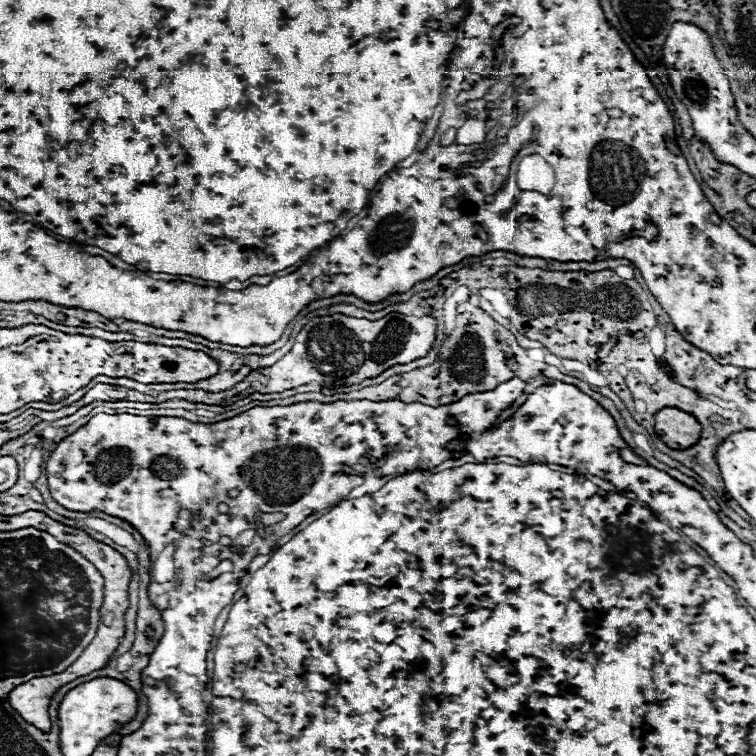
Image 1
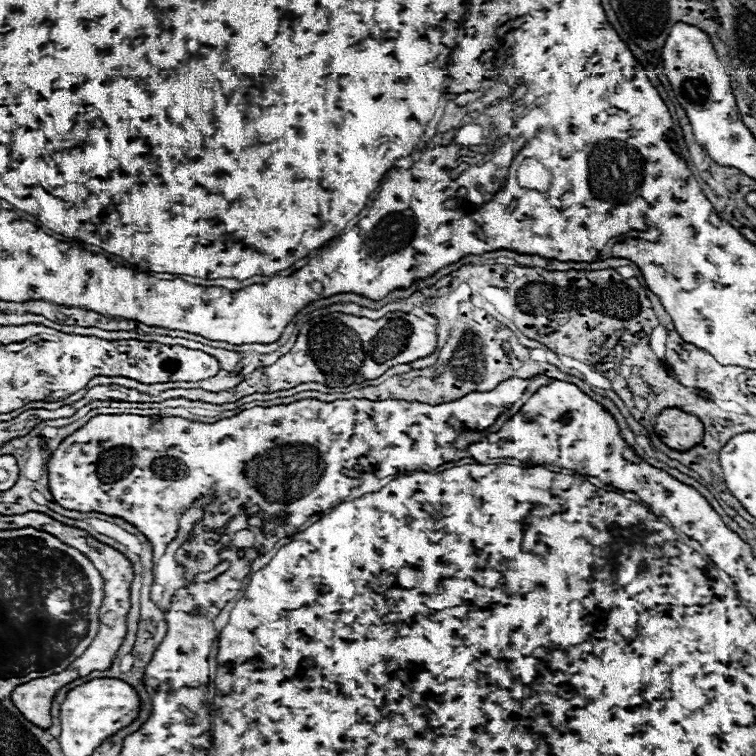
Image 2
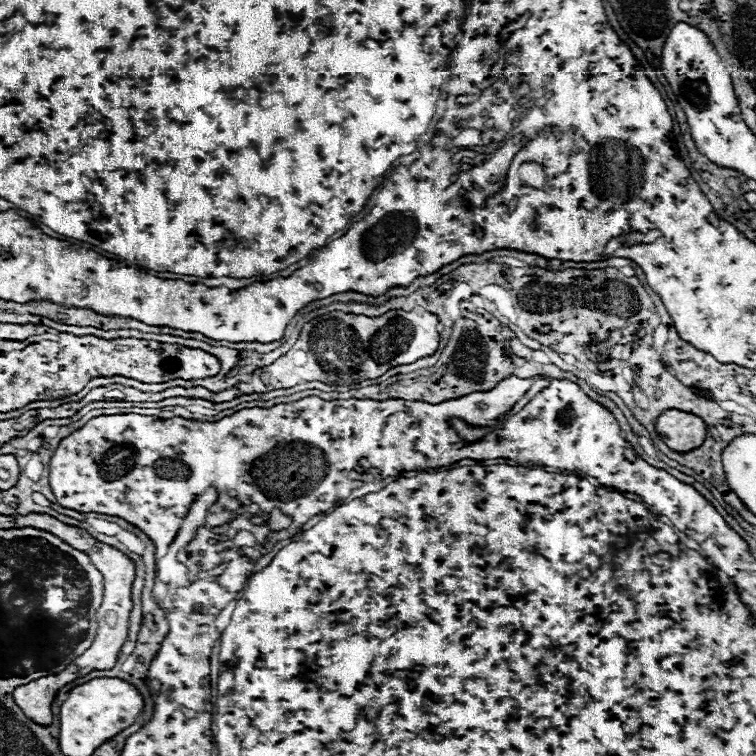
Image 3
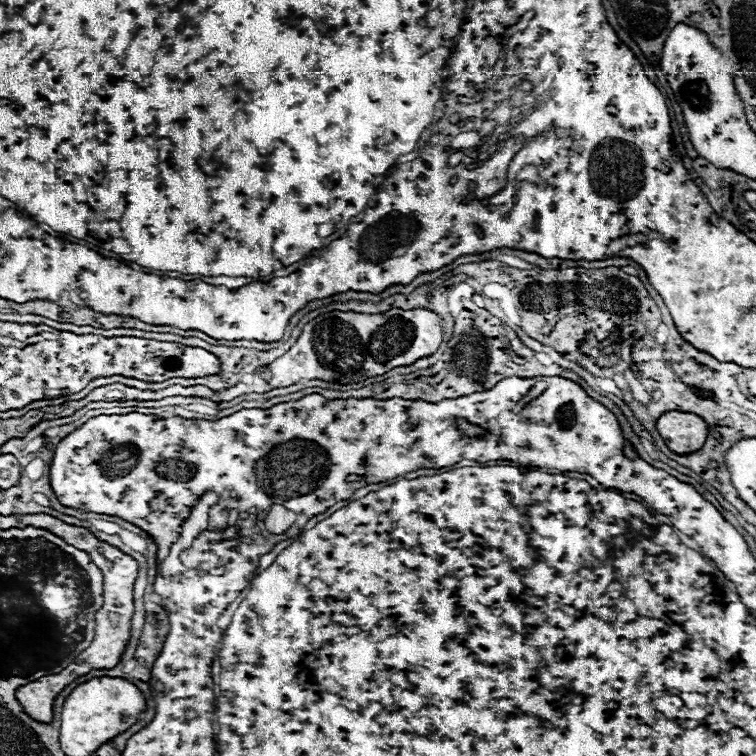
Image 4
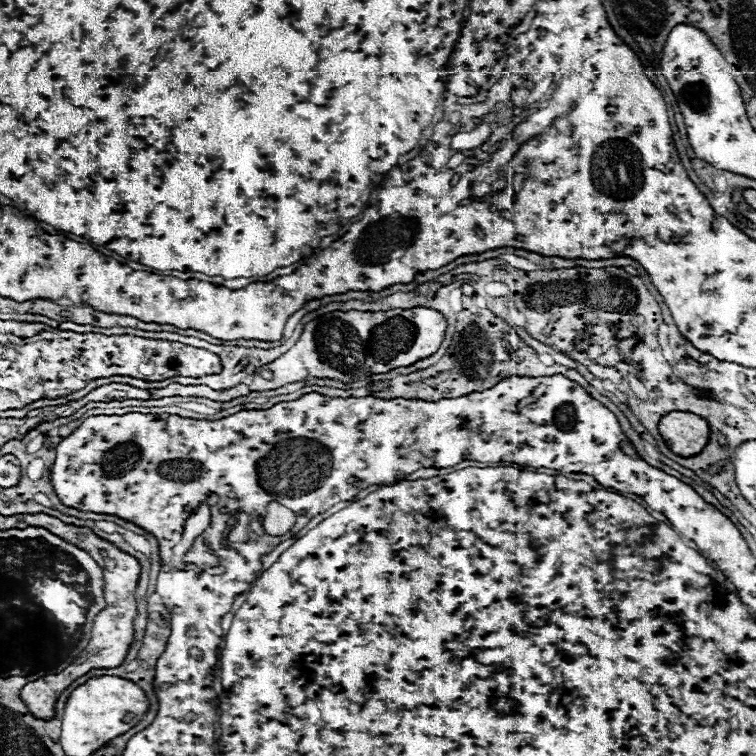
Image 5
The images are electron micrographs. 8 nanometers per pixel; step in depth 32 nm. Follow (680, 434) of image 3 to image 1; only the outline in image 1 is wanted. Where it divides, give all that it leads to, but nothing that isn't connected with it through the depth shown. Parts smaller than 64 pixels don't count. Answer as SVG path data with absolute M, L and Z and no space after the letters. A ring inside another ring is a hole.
M662 408L654 416L654 430L658 438L674 450L686 450L688 446L694 446L702 434L700 422L692 414L678 408Z

